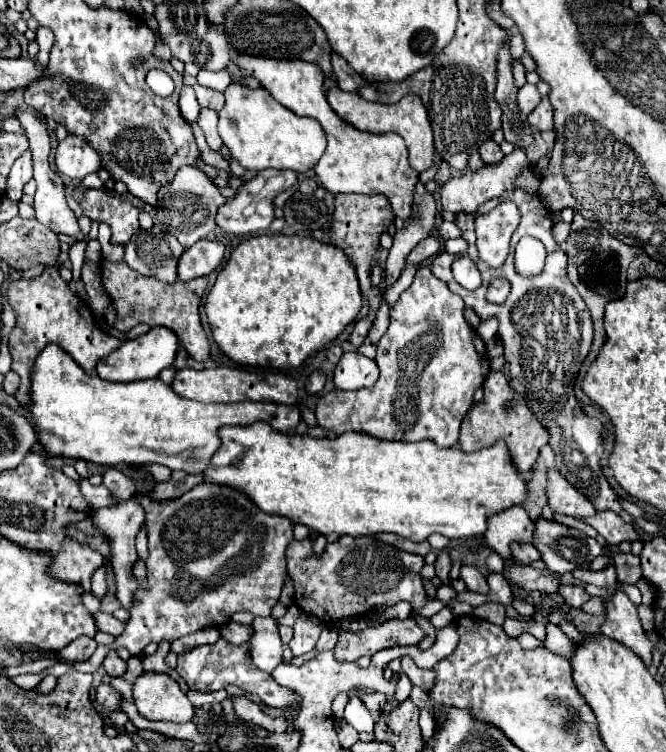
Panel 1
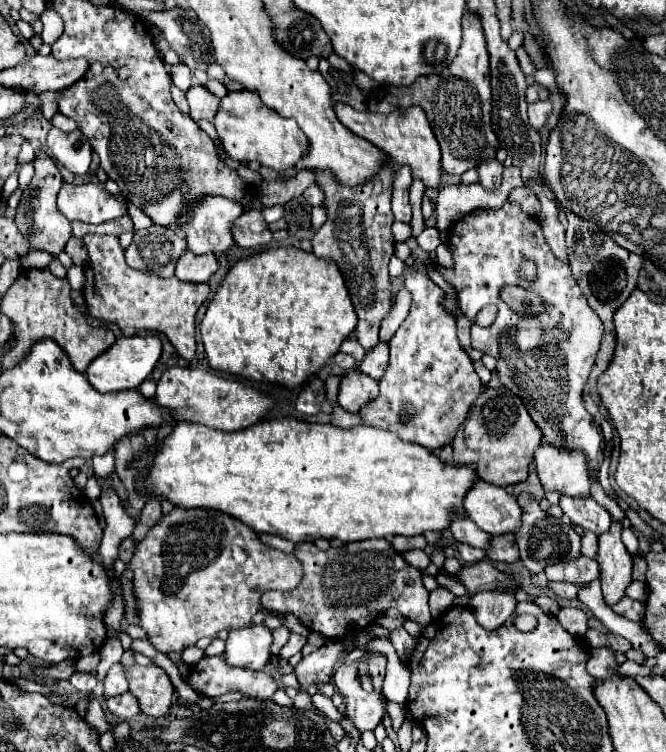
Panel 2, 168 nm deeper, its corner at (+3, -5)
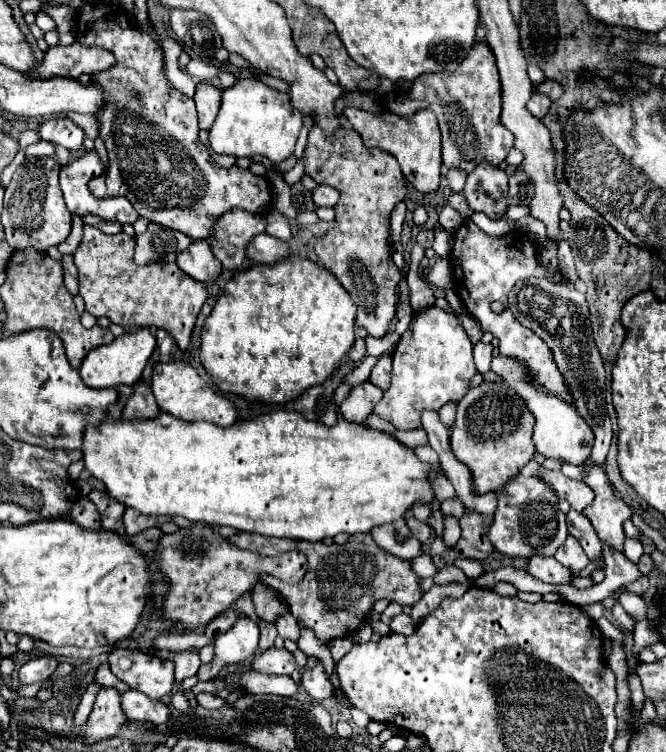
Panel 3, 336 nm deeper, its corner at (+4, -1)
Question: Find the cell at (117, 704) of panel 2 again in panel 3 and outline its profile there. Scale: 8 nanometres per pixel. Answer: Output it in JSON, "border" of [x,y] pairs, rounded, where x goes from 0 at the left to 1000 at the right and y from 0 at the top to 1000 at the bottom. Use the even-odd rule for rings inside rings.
{"border":[[[194,918],[182,926],[182,939],[194,957],[200,960],[227,960],[227,963],[248,963],[257,955],[254,939],[242,931],[230,931],[206,918]]]}

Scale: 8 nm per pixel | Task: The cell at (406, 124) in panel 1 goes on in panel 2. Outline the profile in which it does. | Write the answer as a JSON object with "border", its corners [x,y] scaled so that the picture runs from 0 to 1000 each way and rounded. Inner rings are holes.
{"border":[[[505,136],[502,146],[505,146],[508,160],[523,173],[550,184],[553,189],[568,194],[574,202],[583,202],[583,207],[592,210],[595,218],[616,221],[619,234],[634,239],[637,247],[655,250],[661,245],[661,197],[634,144],[616,141],[613,146],[592,146],[586,152],[568,152],[568,149],[538,149],[517,136]]]}

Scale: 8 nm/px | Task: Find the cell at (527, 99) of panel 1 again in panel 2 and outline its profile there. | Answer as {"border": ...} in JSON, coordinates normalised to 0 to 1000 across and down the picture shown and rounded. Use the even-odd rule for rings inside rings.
{"border":[[[811,112],[793,114],[793,120],[790,120],[790,136],[799,138],[799,136],[808,136],[808,133],[820,133],[823,125],[826,125],[826,122],[823,122],[817,114],[811,114]]]}

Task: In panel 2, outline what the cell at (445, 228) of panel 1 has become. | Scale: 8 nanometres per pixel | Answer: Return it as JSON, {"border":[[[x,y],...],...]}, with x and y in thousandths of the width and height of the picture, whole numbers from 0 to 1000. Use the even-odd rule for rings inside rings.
{"border":[[[637,303],[637,306],[631,309],[631,314],[628,314],[628,324],[631,324],[631,330],[640,332],[640,335],[655,332],[661,322],[664,322],[664,319],[661,319],[661,309],[658,309],[655,303]]]}

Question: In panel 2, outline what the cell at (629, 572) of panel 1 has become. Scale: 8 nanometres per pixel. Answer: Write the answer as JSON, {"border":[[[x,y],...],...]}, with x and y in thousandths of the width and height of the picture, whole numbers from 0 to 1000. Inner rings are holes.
{"border":[[[877,707],[874,713],[874,737],[883,742],[895,742],[898,739],[898,714],[889,707]]]}

